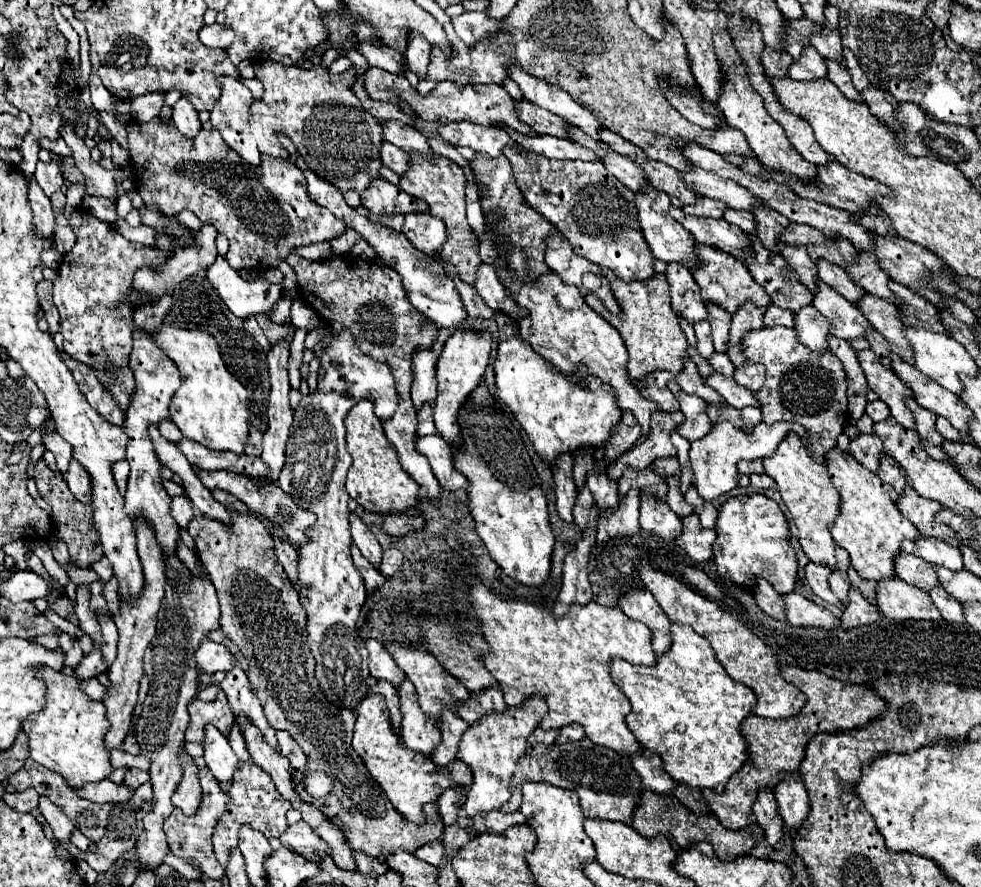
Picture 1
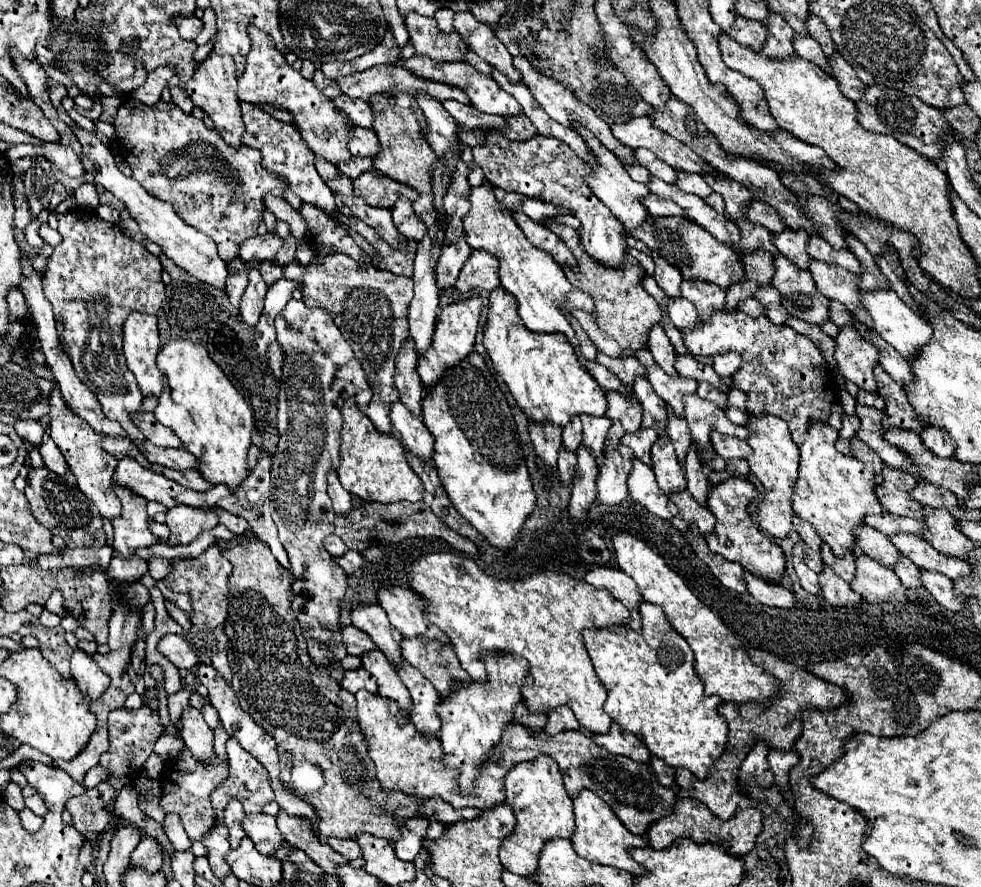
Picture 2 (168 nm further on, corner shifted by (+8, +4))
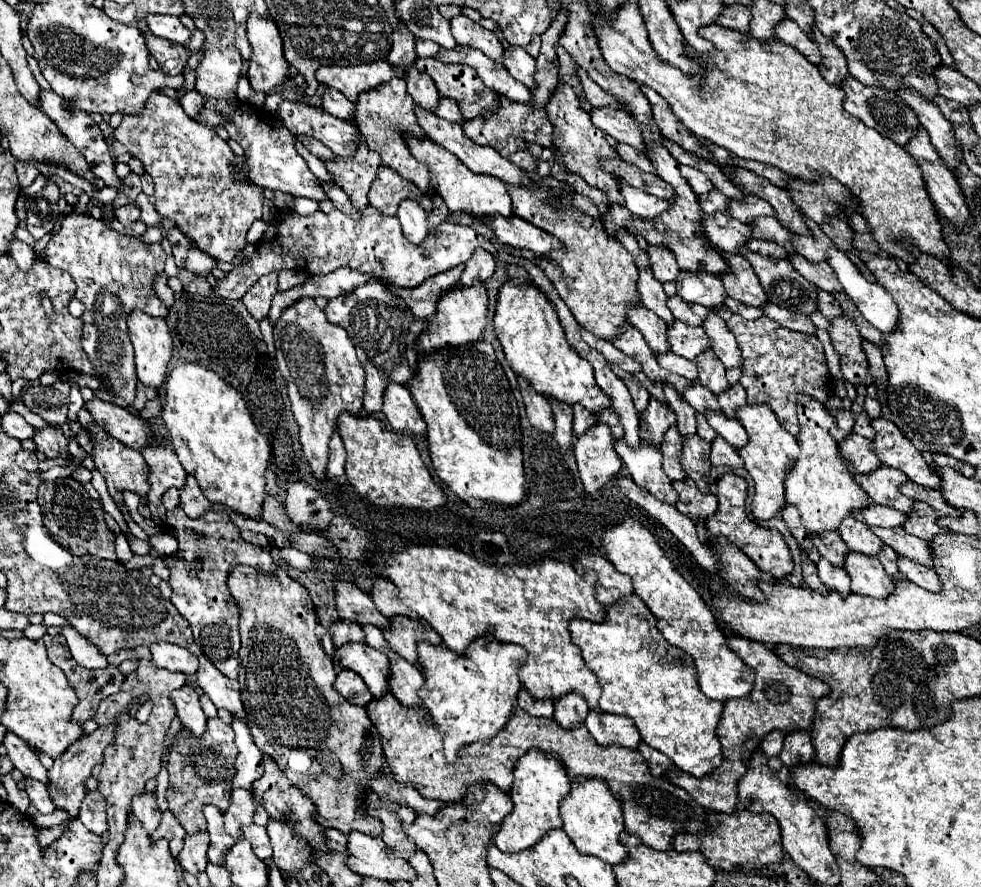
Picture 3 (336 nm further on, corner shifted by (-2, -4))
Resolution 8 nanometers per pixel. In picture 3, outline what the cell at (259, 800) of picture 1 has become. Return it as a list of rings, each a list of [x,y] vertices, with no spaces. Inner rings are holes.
[[[233,719],[231,723],[235,731],[235,745],[239,749],[237,761],[235,761],[235,779],[231,781],[231,789],[243,787],[247,791],[253,791],[253,781],[263,775],[263,753],[255,747],[251,733],[247,725],[239,719]]]

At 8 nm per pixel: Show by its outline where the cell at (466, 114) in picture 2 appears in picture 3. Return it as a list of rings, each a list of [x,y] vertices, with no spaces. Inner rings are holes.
[[[443,97],[441,101],[439,101],[439,107],[437,107],[437,115],[441,117],[441,119],[447,119],[447,121],[455,121],[455,123],[465,123],[465,119],[461,117],[461,111],[459,111],[459,105],[453,101],[453,99],[447,99],[447,97]]]

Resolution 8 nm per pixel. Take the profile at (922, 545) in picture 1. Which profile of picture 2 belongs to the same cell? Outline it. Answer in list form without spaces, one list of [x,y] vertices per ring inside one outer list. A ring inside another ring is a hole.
[[[883,513],[883,515],[867,515],[863,517],[863,523],[869,527],[875,527],[877,531],[891,535],[891,533],[899,533],[899,531],[907,531],[913,535],[921,535],[925,531],[923,521],[917,519],[909,519],[909,517],[899,517],[899,515],[891,515],[891,513]]]

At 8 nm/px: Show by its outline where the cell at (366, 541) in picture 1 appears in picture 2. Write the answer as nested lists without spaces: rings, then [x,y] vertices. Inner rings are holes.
[[[329,471],[327,475],[329,475],[329,497],[333,501],[335,513],[347,515],[351,511],[351,495],[341,487],[335,471]]]

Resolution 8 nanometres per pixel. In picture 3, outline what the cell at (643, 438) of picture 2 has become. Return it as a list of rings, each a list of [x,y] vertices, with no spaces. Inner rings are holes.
[[[651,397],[647,411],[643,411],[641,415],[641,431],[639,431],[641,441],[651,443],[653,447],[661,447],[667,427],[671,425],[675,425],[673,411],[665,403],[659,403],[657,399]]]

